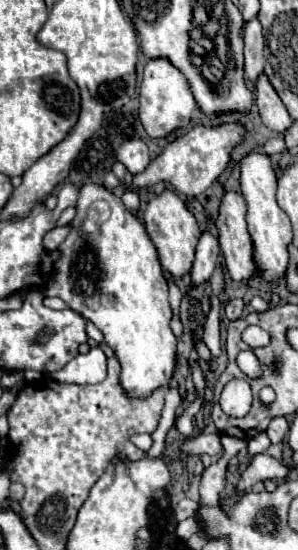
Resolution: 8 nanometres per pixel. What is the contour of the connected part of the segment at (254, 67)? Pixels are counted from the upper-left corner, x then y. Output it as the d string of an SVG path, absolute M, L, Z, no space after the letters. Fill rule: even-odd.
M255 18L245 28L245 84L251 92L255 92L257 80L263 74L263 44L261 24Z

